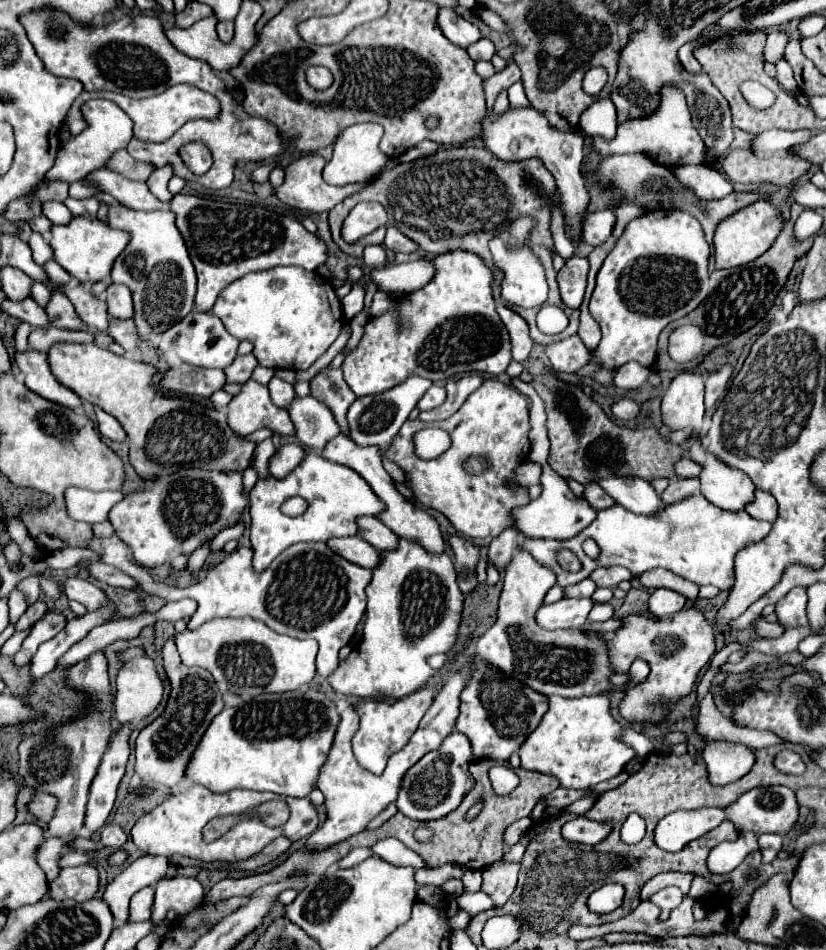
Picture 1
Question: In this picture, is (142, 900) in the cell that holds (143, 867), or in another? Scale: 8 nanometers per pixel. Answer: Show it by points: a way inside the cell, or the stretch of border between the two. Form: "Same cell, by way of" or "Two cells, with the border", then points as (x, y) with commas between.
Two cells, with the border (129, 921), (129, 903), (132, 899), (132, 896), (136, 892), (138, 892), (138, 890), (141, 890), (143, 887), (151, 885), (154, 886)

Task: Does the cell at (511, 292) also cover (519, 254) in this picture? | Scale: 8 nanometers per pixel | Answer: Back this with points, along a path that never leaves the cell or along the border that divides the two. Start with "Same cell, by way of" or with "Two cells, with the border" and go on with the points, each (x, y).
Same cell, by way of (524, 291)

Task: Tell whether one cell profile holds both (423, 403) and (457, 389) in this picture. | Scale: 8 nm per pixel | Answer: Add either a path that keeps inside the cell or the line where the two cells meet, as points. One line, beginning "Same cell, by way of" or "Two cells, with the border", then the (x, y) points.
Two cells, with the border (421, 411), (432, 410), (432, 408), (437, 408), (446, 399), (447, 394), (446, 389), (443, 387), (443, 384)

